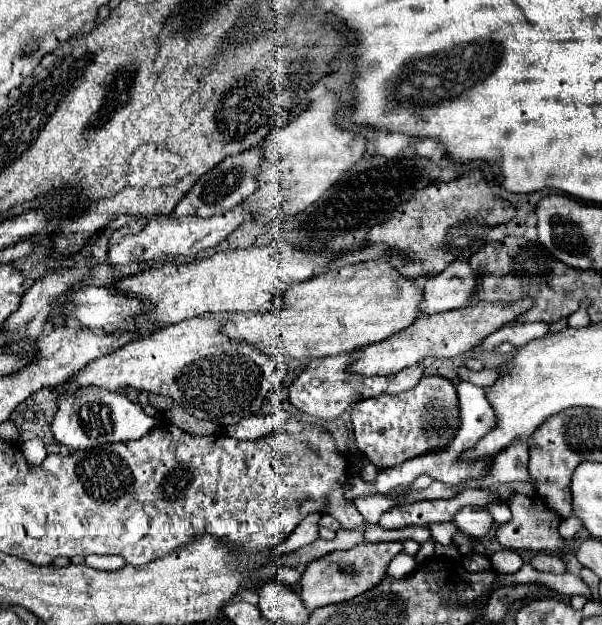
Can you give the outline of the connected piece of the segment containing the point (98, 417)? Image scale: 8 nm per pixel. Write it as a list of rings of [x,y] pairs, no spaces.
[[[79,386],[77,390],[59,396],[51,432],[55,442],[67,446],[69,450],[87,450],[111,442],[137,440],[153,426],[159,426],[159,420],[147,416],[143,408],[133,404],[125,394],[115,394],[97,386]]]

